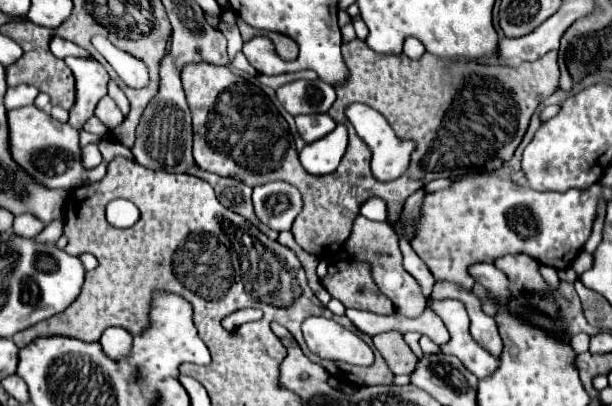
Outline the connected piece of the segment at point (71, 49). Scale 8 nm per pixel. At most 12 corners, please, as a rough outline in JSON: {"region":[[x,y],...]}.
{"region":[[67,39],[51,41],[51,51],[59,59],[91,57],[89,51]]}

